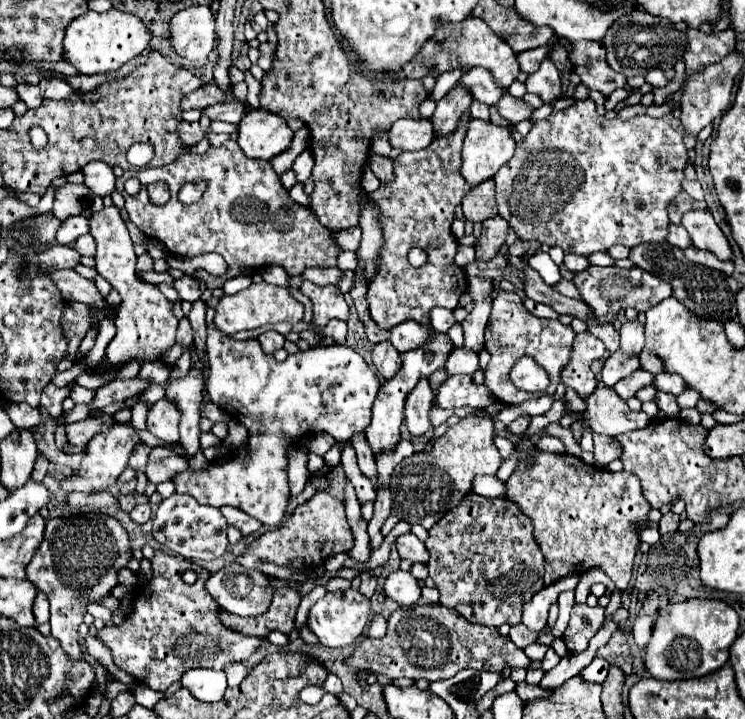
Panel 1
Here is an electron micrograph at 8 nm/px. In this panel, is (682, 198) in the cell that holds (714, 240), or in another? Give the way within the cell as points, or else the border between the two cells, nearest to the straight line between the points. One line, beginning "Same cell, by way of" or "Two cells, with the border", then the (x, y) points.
Two cells, with the border (681, 225), (682, 216), (685, 215), (686, 212), (707, 209)

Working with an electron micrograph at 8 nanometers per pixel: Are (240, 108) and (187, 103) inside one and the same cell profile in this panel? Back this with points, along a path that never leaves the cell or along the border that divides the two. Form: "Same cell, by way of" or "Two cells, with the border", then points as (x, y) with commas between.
Two cells, with the border (201, 109), (207, 108), (208, 106), (214, 104), (219, 104), (220, 102), (234, 101)

